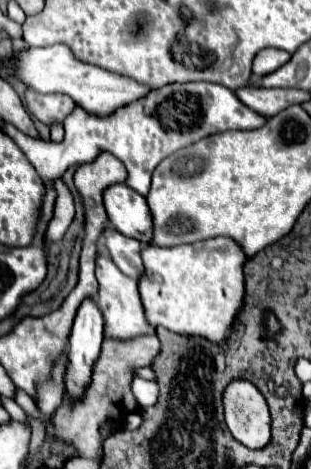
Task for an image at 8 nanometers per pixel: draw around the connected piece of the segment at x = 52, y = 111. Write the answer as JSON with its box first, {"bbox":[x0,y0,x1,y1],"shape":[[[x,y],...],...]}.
{"bbox":[25,87,75,126],"shape":[[[27,87],[25,98],[31,114],[37,116],[47,126],[57,120],[63,122],[65,116],[75,108],[75,102],[67,94],[42,94]]]}

